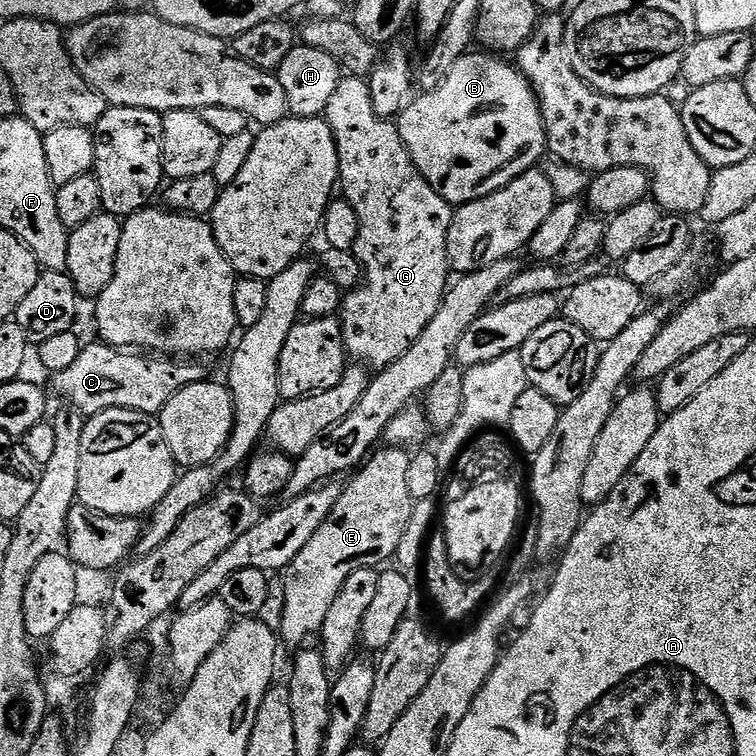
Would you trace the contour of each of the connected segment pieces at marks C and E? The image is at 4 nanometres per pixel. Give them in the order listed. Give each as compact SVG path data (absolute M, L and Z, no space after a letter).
M95 342L96 344L85 343L78 354L78 362L69 366L66 370L55 373L56 388L65 396L71 407L77 408L86 418L97 416L111 408L125 408L135 412L147 412L158 414L182 390L191 384L201 383L205 379L203 363L192 358L165 358L159 354L137 354L132 350L121 350L112 347L110 344Z
M384 446L373 451L351 477L353 480L341 487L338 502L326 522L318 526L318 534L302 546L298 558L294 558L292 565L283 573L284 609L278 629L283 643L285 640L288 644L300 644L296 646L307 645L311 641L308 639L311 636L313 639L326 622L326 614L330 606L334 606L334 598L338 598L338 590L342 590L342 582L346 582L354 570L379 569L384 566L380 564L395 557L414 507L406 486L406 470L410 467L412 456L404 452L407 451L400 446Z

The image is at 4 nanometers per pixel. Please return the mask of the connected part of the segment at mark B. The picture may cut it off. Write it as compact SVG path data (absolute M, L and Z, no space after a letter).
M484 50L469 51L454 62L450 74L438 86L421 91L421 96L417 95L398 116L400 137L414 166L450 205L469 204L506 187L514 178L537 167L548 147L540 104L531 84L519 68L504 60Z

